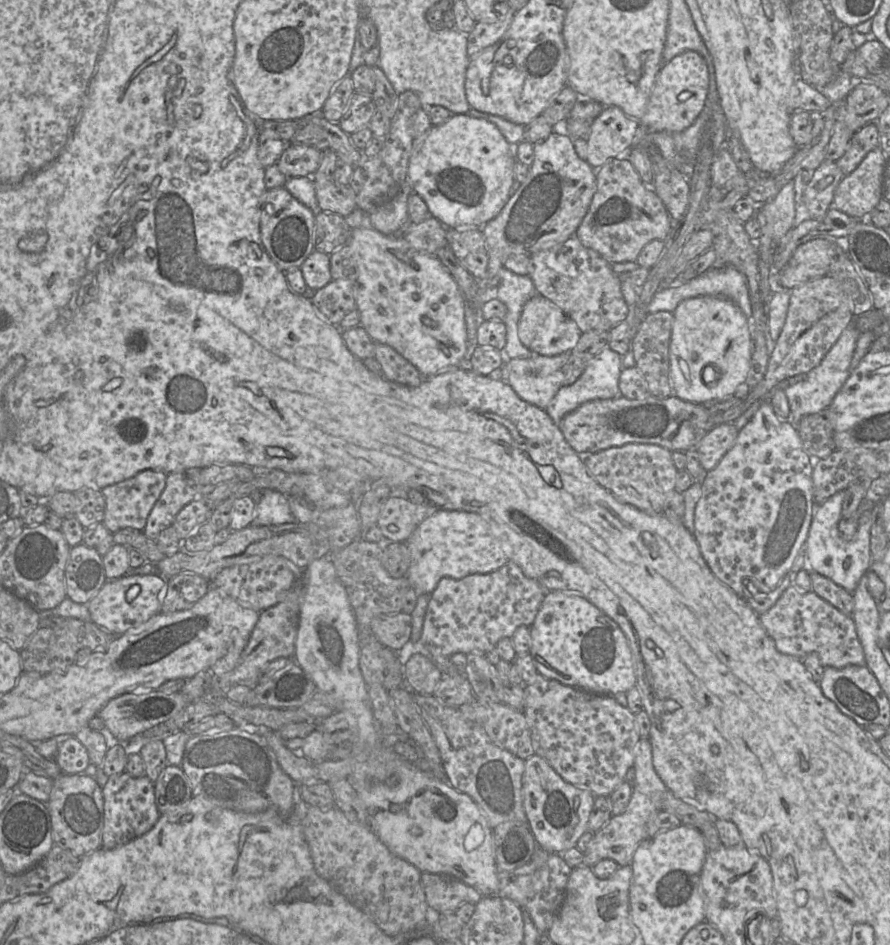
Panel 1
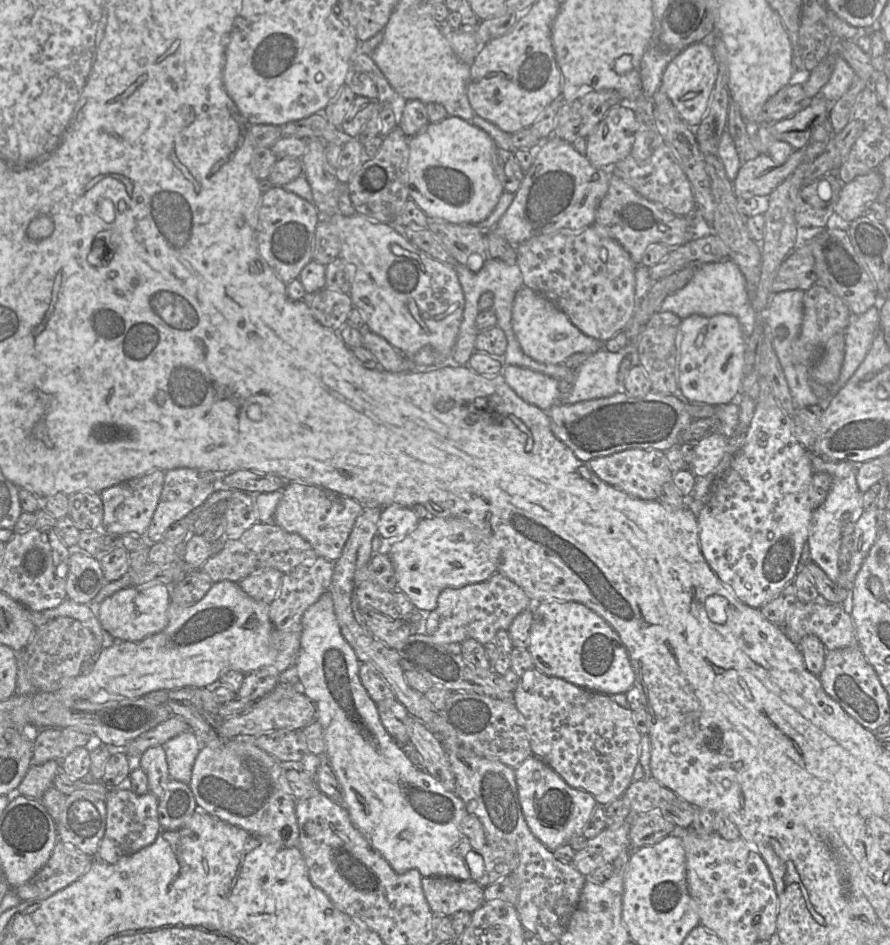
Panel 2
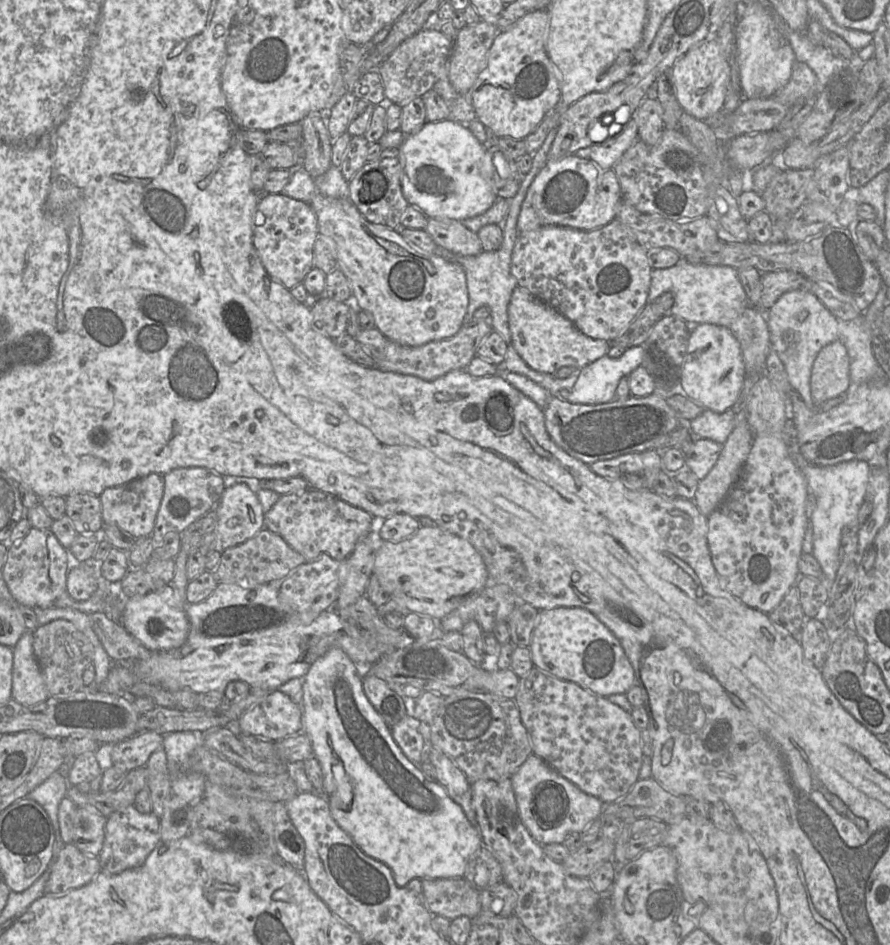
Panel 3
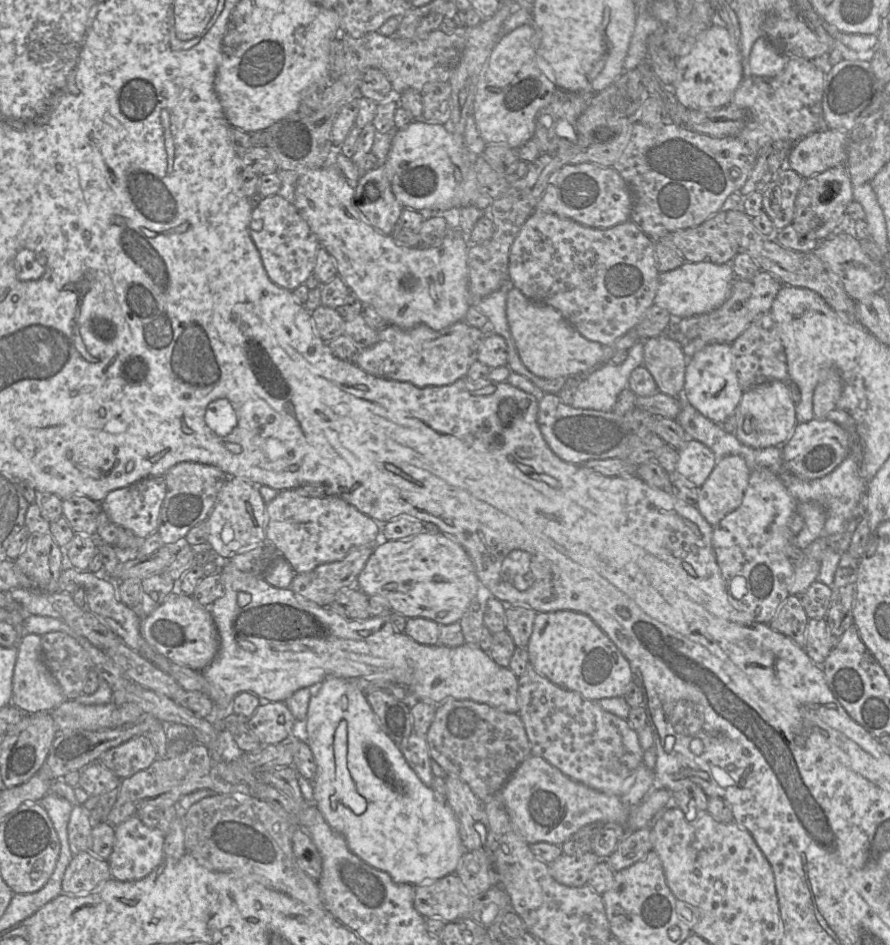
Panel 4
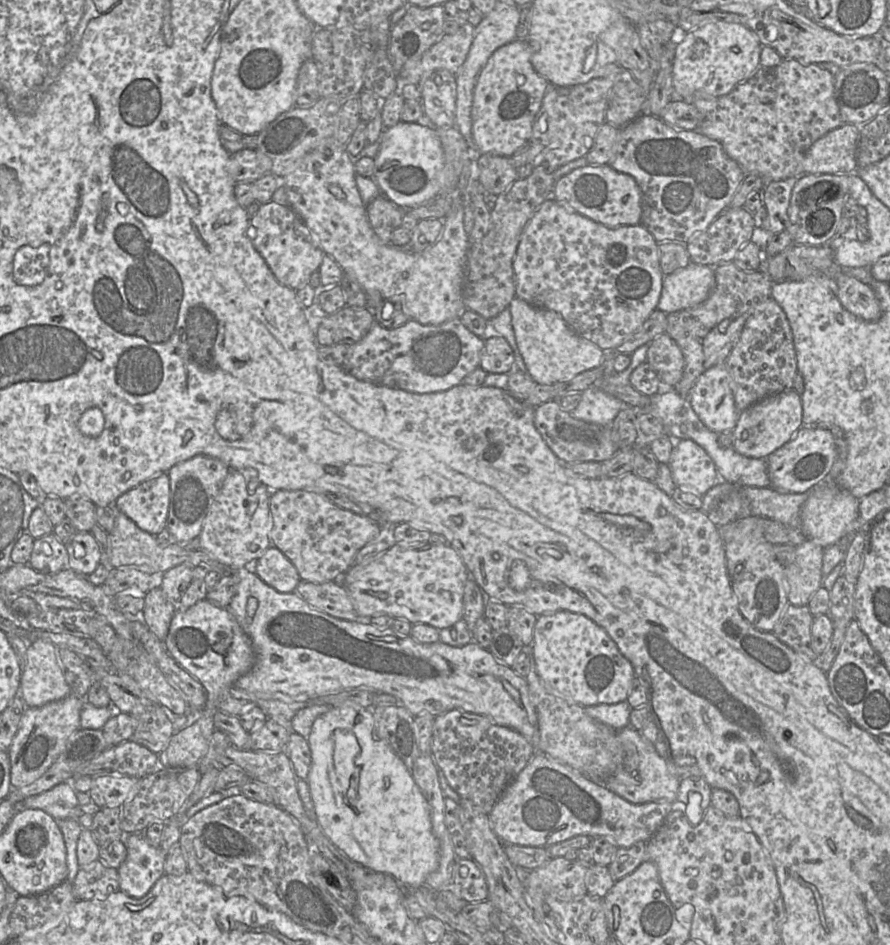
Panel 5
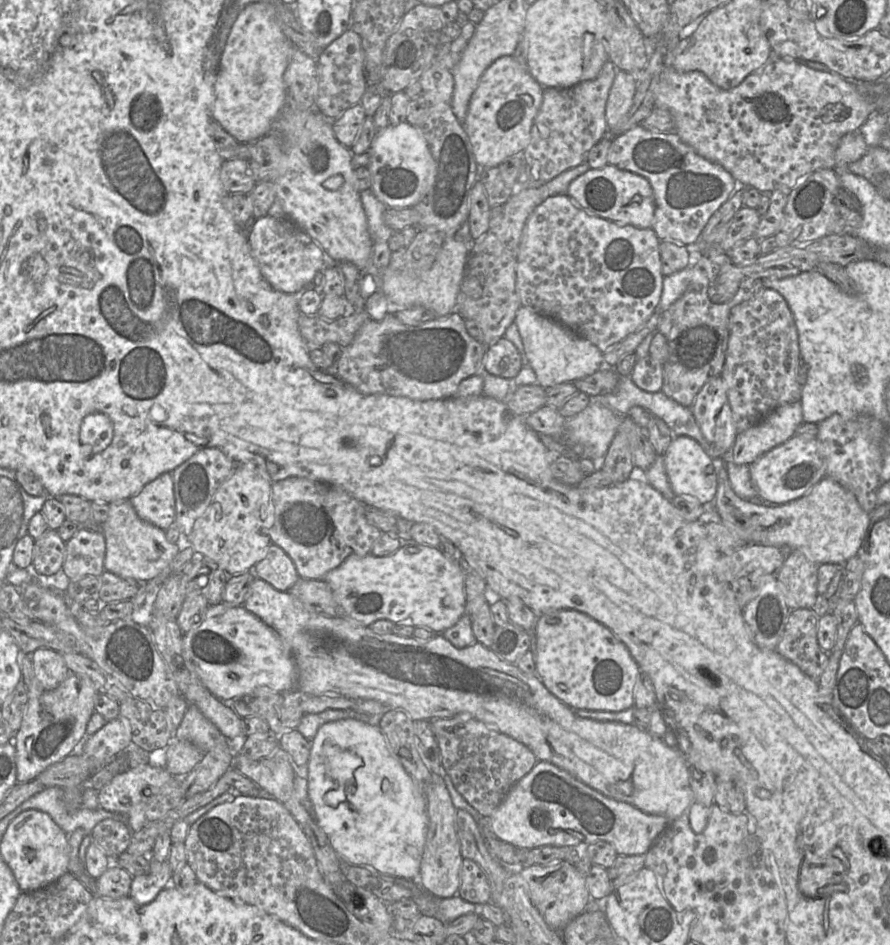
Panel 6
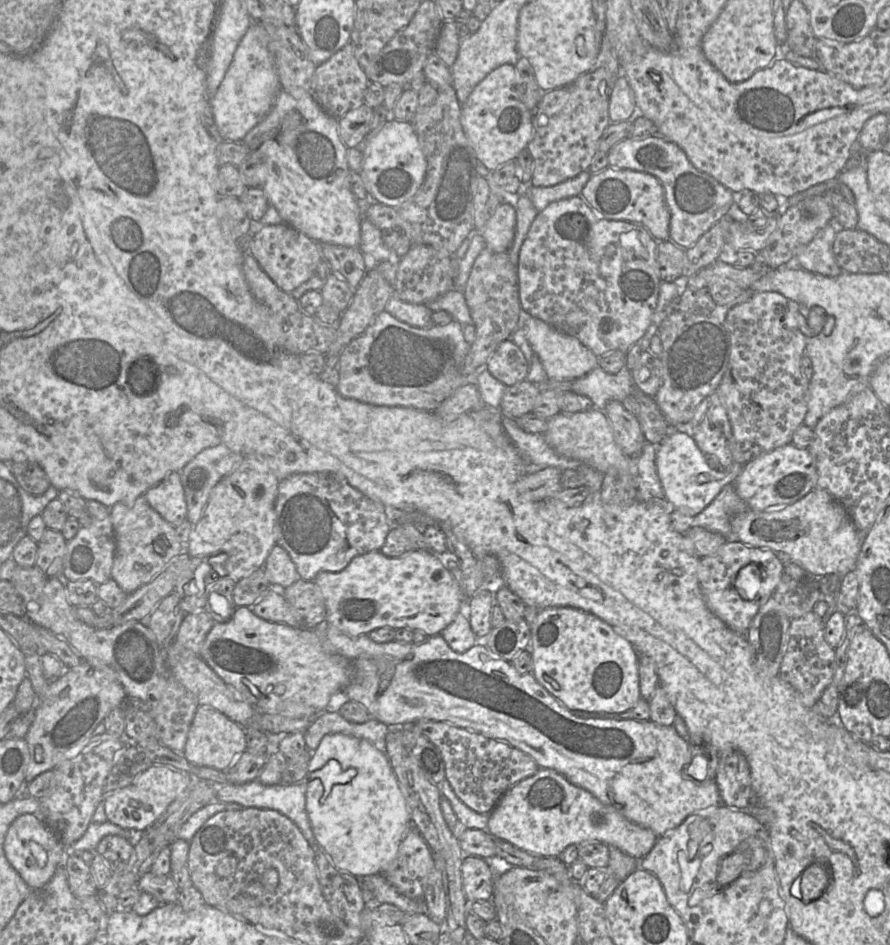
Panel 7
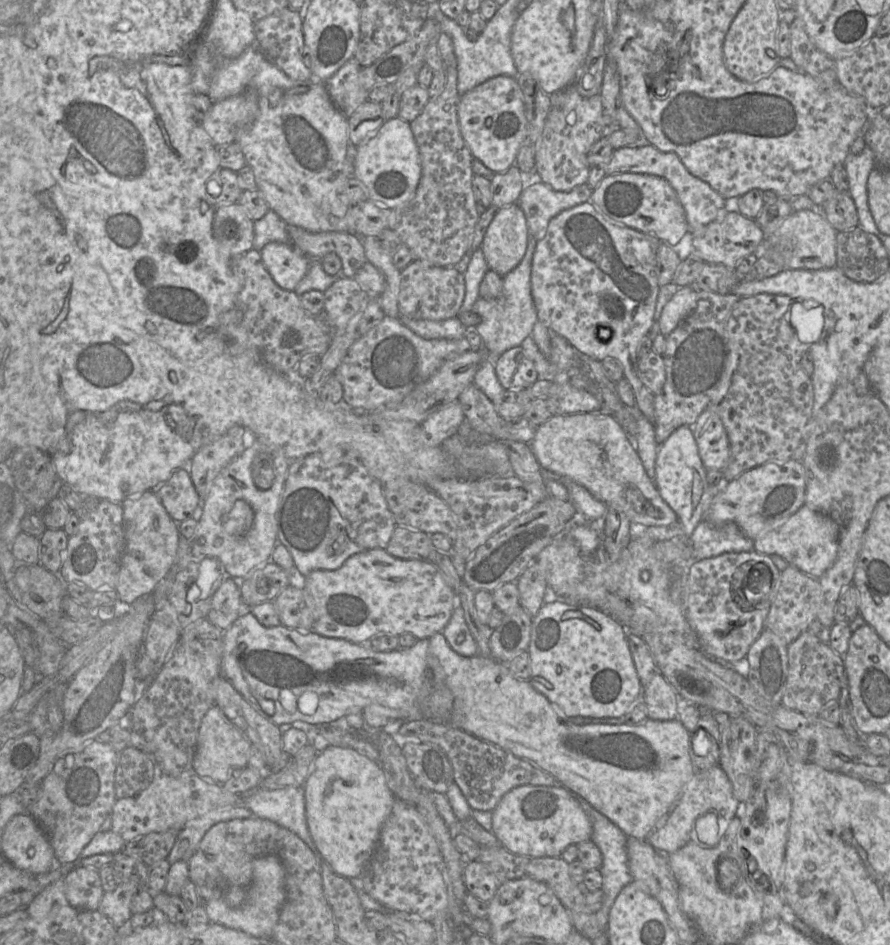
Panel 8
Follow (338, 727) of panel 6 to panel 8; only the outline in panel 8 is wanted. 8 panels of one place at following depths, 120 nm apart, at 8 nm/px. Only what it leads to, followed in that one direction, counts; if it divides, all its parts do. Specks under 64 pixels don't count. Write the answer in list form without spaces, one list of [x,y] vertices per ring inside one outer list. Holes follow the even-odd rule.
[[[329,746],[324,749],[322,752],[318,753],[313,767],[305,783],[304,788],[304,797],[305,797],[305,813],[306,821],[309,829],[309,833],[323,859],[329,864],[329,866],[336,872],[338,875],[343,876],[347,879],[356,879],[360,878],[363,875],[363,872],[367,868],[369,862],[371,861],[380,839],[380,834],[384,823],[389,817],[394,802],[396,800],[393,793],[390,791],[387,786],[385,775],[380,767],[380,765],[364,755],[359,754],[357,751],[350,748],[343,748],[338,746]]]

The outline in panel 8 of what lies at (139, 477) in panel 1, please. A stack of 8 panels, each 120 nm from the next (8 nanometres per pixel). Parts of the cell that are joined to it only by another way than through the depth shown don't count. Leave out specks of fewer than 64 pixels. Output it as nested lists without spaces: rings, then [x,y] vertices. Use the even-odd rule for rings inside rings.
[[[178,469],[154,491],[176,523],[197,518],[202,502],[187,470]]]

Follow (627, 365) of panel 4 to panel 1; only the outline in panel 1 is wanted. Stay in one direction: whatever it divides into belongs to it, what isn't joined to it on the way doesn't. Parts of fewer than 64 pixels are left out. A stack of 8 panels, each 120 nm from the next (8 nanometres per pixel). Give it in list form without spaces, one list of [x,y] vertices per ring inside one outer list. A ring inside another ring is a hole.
[[[609,346],[597,353],[584,369],[581,376],[571,385],[563,385],[547,405],[545,412],[558,425],[562,418],[583,403],[592,400],[613,399],[620,396],[619,378],[622,371],[622,356]]]

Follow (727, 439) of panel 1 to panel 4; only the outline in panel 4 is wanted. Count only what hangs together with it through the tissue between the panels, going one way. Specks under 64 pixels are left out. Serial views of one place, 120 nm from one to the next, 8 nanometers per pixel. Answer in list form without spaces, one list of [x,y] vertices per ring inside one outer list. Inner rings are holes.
[[[689,440],[685,447],[679,450],[679,460],[676,472],[700,488],[716,465],[713,451],[705,444]]]

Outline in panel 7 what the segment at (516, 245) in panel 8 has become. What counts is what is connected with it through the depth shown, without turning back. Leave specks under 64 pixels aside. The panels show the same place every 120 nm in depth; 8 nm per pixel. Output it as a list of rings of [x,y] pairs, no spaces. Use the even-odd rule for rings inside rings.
[[[508,202],[501,203],[487,220],[481,232],[485,247],[495,253],[507,251],[513,243],[515,228],[514,207]]]

